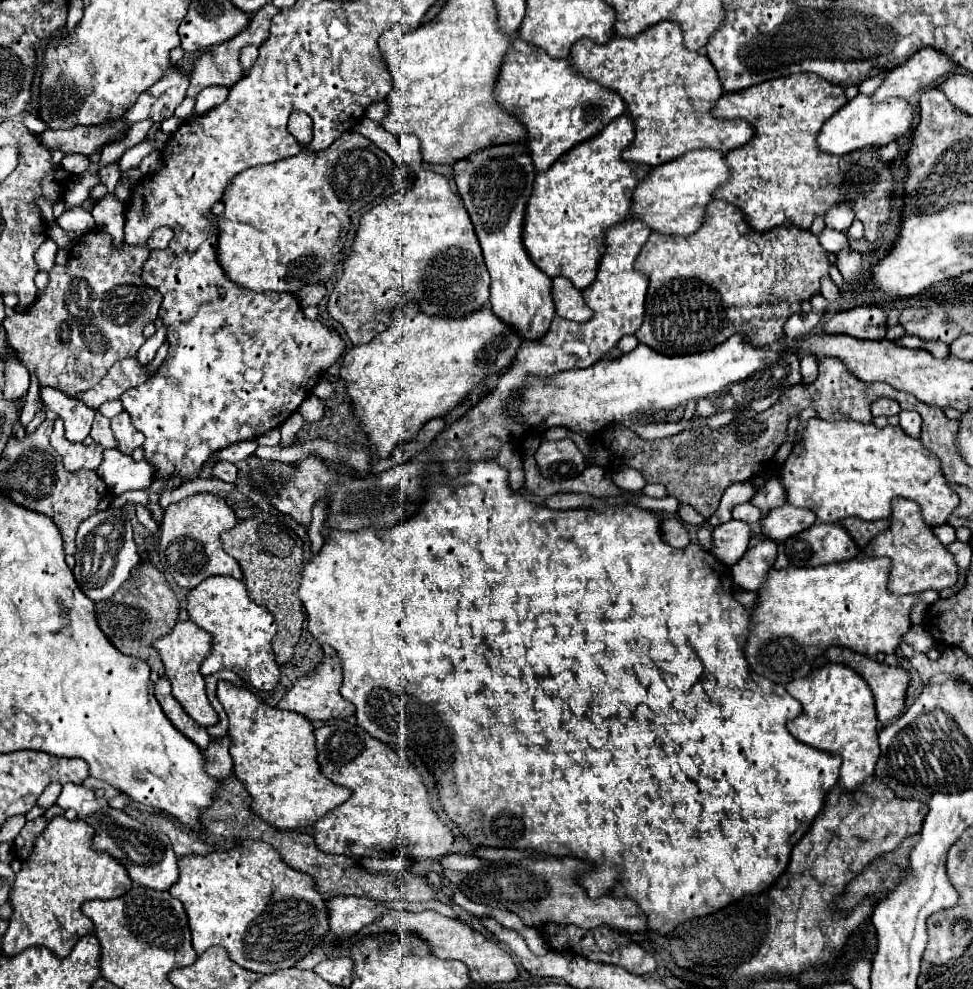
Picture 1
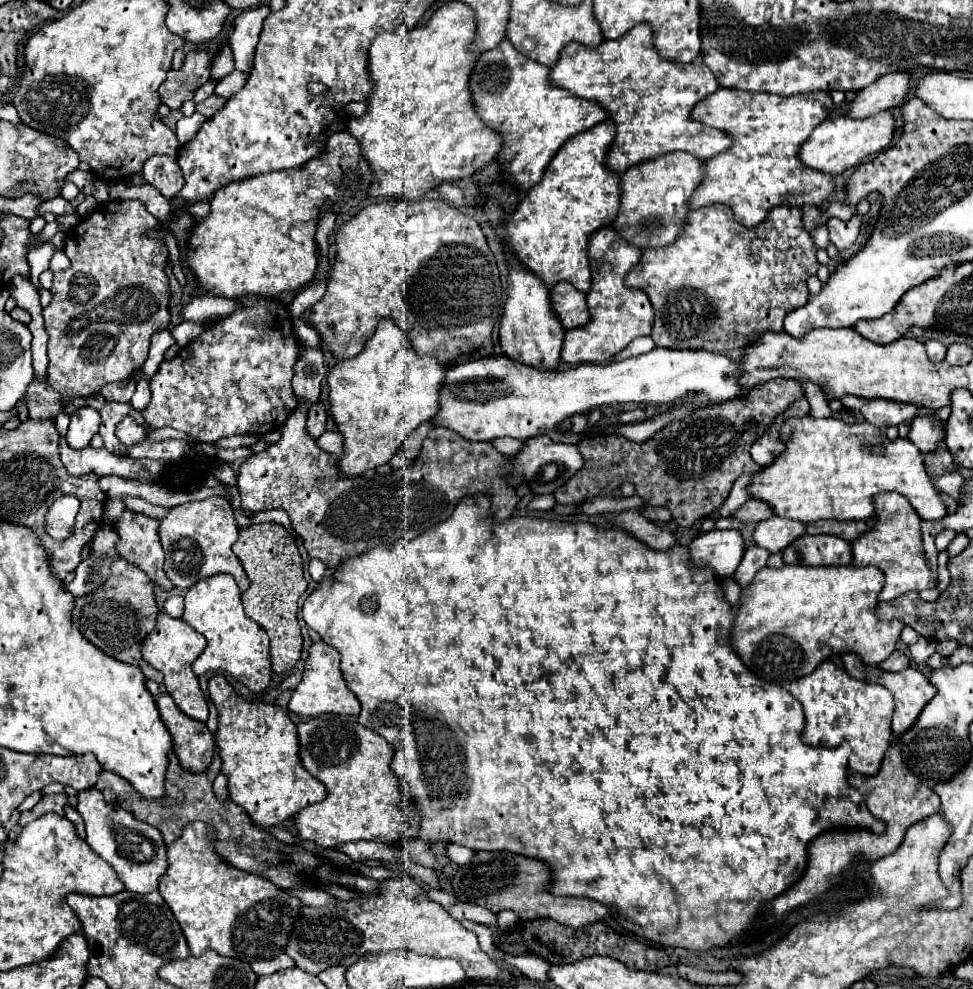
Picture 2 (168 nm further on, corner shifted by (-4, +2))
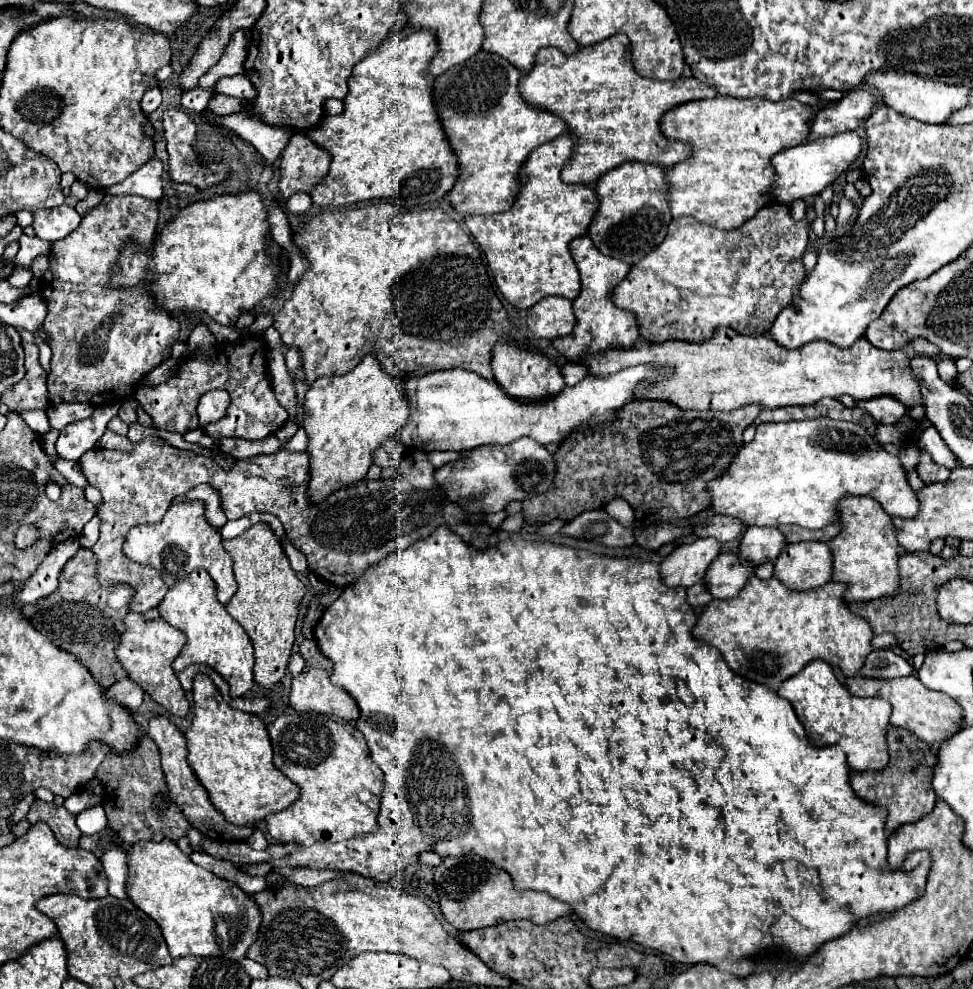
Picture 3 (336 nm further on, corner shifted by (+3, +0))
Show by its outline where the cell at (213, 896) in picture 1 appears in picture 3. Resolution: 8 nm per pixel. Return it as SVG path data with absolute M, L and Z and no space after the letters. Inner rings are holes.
M162 839L160 843L154 843L154 841L140 841L136 845L132 845L130 849L130 875L128 875L128 897L136 903L136 907L140 907L146 915L150 915L162 929L162 935L168 943L168 949L170 949L170 955L174 959L180 959L180 957L186 957L186 955L196 955L196 957L208 957L208 955L214 955L214 957L226 957L226 959L242 959L248 955L248 949L256 943L256 937L258 937L258 929L260 929L260 923L262 923L262 911L258 907L258 903L254 901L252 895L248 895L246 891L242 891L234 881L228 881L228 879L222 879L218 875L214 875L212 871L192 863L192 859L180 851L180 847L172 841L172 839Z

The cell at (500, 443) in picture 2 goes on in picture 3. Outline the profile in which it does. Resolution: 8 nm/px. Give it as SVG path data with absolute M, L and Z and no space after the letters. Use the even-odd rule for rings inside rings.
M432 451L428 454L428 459L435 468L439 468L449 462L459 460L465 452L453 452L453 451Z

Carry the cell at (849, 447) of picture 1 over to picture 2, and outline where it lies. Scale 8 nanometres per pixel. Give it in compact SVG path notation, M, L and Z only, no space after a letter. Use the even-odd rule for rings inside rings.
M787 419L779 431L785 441L785 451L775 461L753 475L747 491L753 499L767 503L779 517L801 517L795 521L813 523L819 519L869 519L873 517L873 497L885 489L913 489L895 491L907 497L921 519L941 519L947 509L927 477L919 449L909 439L889 441L883 435L869 437L869 423L847 425L839 419Z

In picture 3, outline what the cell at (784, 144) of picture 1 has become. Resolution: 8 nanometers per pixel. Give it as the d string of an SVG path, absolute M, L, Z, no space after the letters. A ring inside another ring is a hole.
M730 95L690 101L670 109L660 121L664 135L668 139L686 141L694 149L692 157L668 169L668 201L672 215L692 215L720 229L740 227L758 209L774 201L772 185L776 185L776 171L772 157L786 147L798 145L798 139L808 139L812 115L812 107L796 99L774 103Z

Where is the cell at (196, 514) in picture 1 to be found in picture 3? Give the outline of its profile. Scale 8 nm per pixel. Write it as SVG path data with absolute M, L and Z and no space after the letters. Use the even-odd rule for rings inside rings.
M184 501L172 505L162 521L154 525L134 527L124 543L124 555L136 563L154 567L168 587L176 585L180 579L186 579L188 571L206 569L218 587L218 601L222 605L226 605L238 589L232 573L230 553L222 547L220 531L208 523L206 507L202 501Z

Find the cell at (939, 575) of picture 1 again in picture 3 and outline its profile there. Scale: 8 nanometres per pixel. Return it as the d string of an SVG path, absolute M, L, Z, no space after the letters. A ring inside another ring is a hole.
M844 497L838 503L840 523L844 523L844 531L832 539L832 555L834 555L834 581L848 583L846 601L862 603L884 597L898 595L900 575L896 559L900 557L900 545L896 543L896 533L892 527L892 517L882 509L876 499L870 497Z

